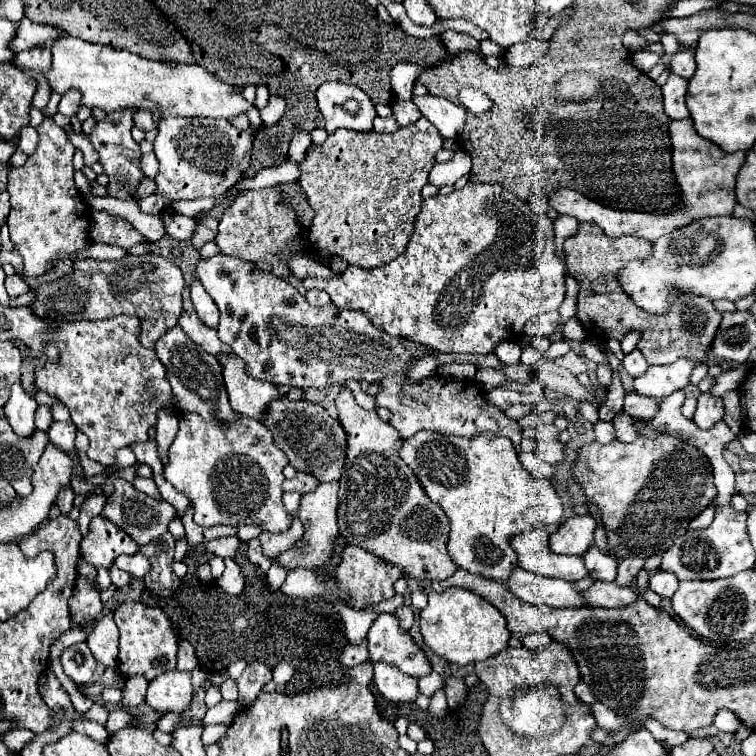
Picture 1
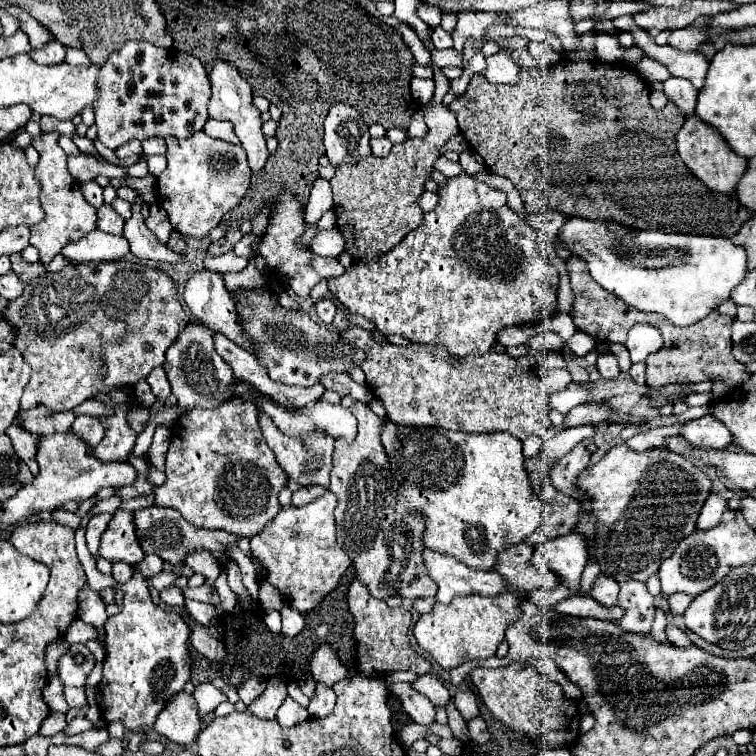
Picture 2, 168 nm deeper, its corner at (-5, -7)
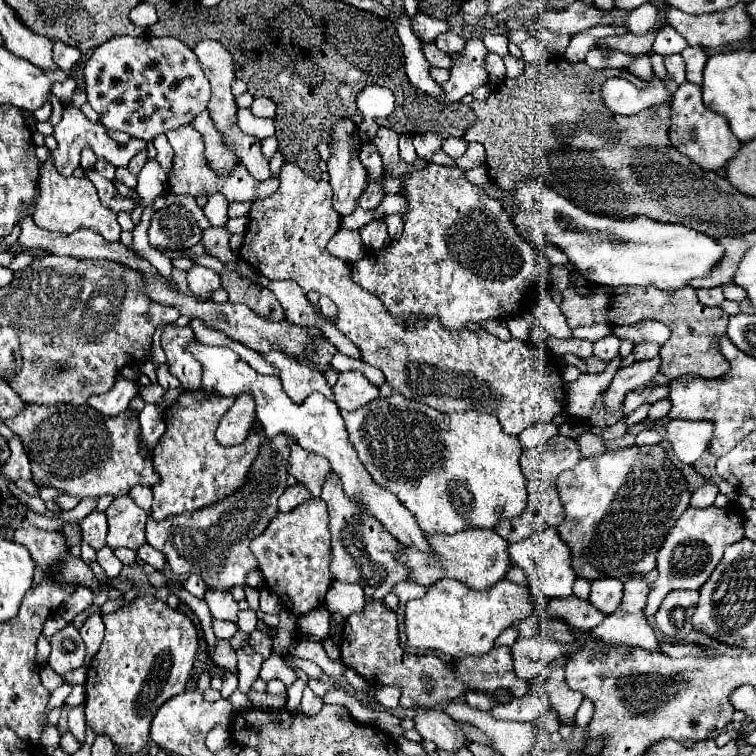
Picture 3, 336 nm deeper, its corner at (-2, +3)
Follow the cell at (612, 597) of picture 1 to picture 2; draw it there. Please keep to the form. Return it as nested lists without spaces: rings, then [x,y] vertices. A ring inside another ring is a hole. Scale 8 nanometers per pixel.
[[[572,596],[562,602],[558,602],[556,610],[560,614],[568,616],[578,616],[578,618],[598,618],[598,620],[608,620],[608,622],[618,622],[624,614],[620,606],[600,606],[592,596]]]

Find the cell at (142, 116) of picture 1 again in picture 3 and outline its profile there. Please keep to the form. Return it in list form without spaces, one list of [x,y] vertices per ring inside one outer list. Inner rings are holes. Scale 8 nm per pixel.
[[[159,134],[159,136],[155,136],[153,138],[153,146],[155,146],[155,150],[157,150],[157,162],[163,166],[163,170],[167,172],[169,168],[171,168],[171,164],[173,164],[173,148],[171,148],[171,144],[167,142],[167,136],[165,134]]]

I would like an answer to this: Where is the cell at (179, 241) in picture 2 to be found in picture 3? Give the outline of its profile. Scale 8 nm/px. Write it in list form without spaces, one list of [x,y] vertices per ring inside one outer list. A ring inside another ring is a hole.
[[[171,204],[153,212],[149,240],[159,250],[191,248],[201,240],[201,228],[185,206]]]

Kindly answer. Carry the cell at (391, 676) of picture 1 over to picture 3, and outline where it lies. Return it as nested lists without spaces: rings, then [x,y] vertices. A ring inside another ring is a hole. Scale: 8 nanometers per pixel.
[[[415,706],[413,712],[415,712],[413,716],[415,728],[423,736],[423,740],[435,742],[437,748],[447,752],[457,752],[467,742],[457,722],[445,716],[443,712],[431,708],[419,708],[419,706]]]

